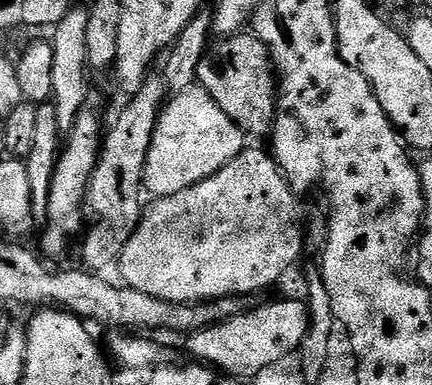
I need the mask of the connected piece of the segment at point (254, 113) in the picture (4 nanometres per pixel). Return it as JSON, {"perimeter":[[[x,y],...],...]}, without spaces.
{"perimeter":[[[251,31],[217,39],[202,58],[196,79],[199,87],[207,90],[210,98],[226,110],[241,132],[249,137],[267,137],[271,133],[278,113],[278,77],[267,46]]]}

